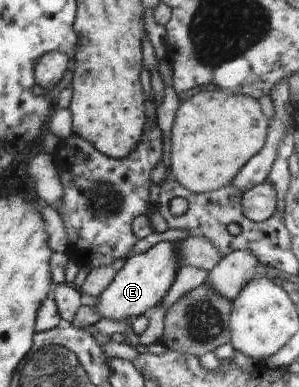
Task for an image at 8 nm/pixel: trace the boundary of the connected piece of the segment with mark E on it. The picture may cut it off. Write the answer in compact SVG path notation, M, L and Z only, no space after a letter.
M160 241L145 253L128 257L124 267L98 297L98 302L94 305L98 316L116 322L128 322L128 316L147 314L149 310L160 305L180 268L179 257L171 245L168 241Z

